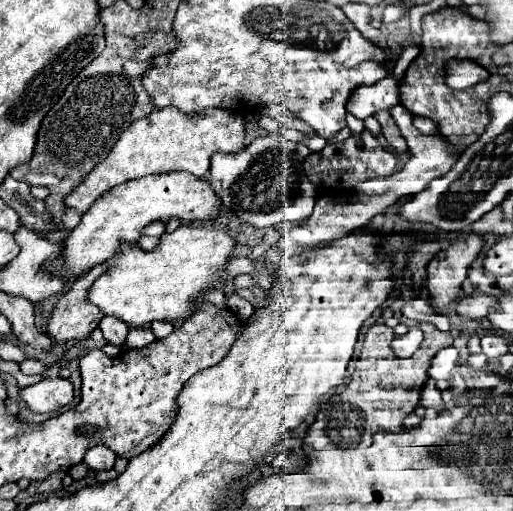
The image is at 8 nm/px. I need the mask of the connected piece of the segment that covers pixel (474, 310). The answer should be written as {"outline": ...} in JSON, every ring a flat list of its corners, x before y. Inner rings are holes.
{"outline":[[473,293,473,295,465,295,457,301,455,305,455,313,467,319,481,319,485,317,493,307,497,307,497,299,483,295,483,293]]}

